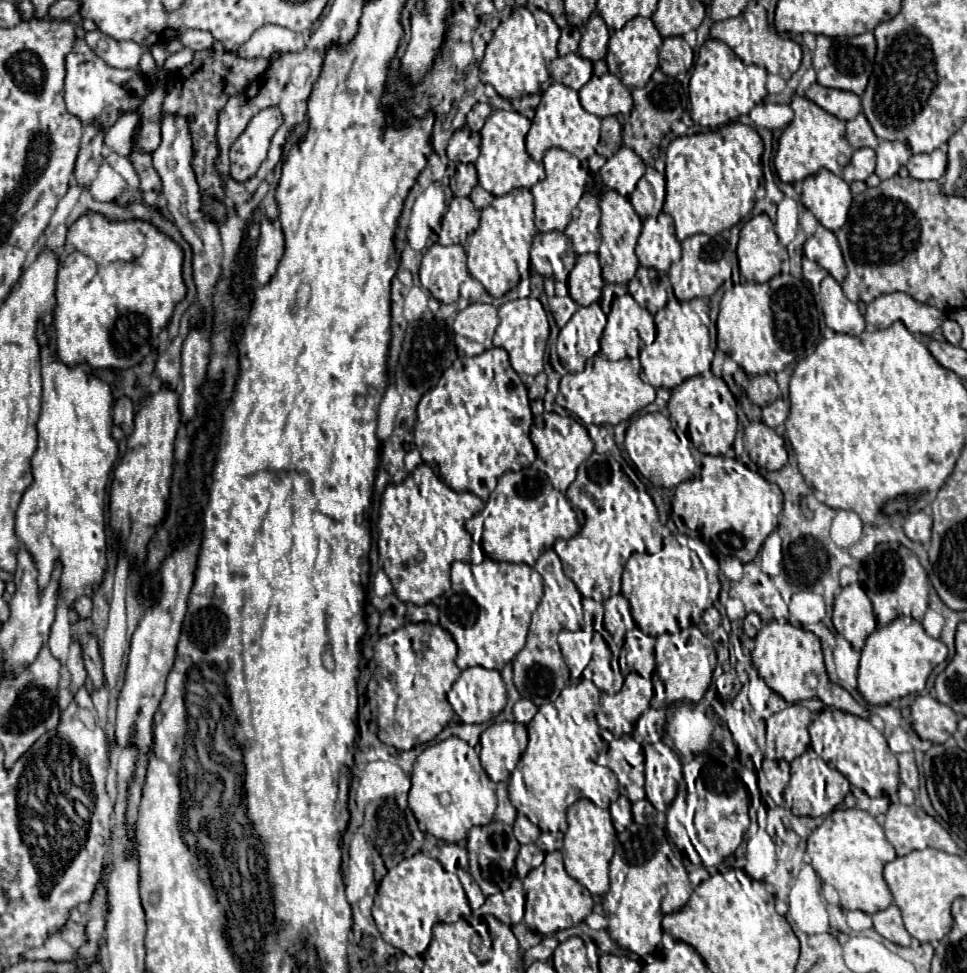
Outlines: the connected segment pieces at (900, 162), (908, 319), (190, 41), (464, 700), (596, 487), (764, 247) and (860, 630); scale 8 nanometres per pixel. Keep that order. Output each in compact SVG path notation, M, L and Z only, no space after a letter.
M880 142L880 146L876 148L876 156L876 174L880 180L888 180L898 174L898 170L908 162L912 152L902 142Z
M892 292L870 302L864 318L876 328L890 328L896 320L900 320L912 334L932 334L942 326L946 314L938 308L914 302L904 292Z
M186 30L182 36L180 36L182 44L186 48L190 48L192 52L196 50L204 50L204 48L212 48L214 44L214 38L210 32L204 32L204 30Z
M466 668L452 684L448 702L466 724L490 722L506 706L506 686L498 670Z
M596 452L578 468L578 476L567 489L566 498L582 530L574 538L556 540L554 544L564 566L564 574L586 598L592 598L596 592L602 594L602 600L620 594L620 576L630 554L656 553L662 549L662 536L655 534L661 523L653 499L637 473L625 461L618 462Z
M760 214L742 226L736 254L740 274L748 282L768 282L780 274L786 248L780 244L770 218Z
M850 584L836 594L834 600L834 628L842 634L854 650L862 650L866 638L876 630L872 602L860 584Z

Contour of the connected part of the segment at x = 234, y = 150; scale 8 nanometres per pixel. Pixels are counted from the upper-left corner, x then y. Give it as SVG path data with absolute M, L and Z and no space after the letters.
M266 108L258 112L240 138L230 148L230 174L234 180L244 182L256 174L260 164L266 160L270 140L282 124L282 112L278 108Z

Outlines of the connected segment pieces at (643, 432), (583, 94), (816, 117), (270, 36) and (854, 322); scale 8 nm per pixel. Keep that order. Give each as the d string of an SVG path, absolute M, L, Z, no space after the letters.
M666 406L662 411L640 416L628 426L624 440L624 448L632 458L636 471L644 478L648 478L654 486L662 488L674 488L680 482L690 480L698 470L698 464L692 453L693 444L687 432L674 432L668 413Z
M614 74L592 76L580 90L580 104L594 116L606 118L616 114L630 114L632 94Z
M794 94L790 106L794 110L794 120L782 132L778 142L778 152L774 158L778 178L782 182L794 184L794 182L802 182L810 174L816 174L820 168L828 168L830 172L840 176L842 166L838 164L838 156L840 154L844 154L846 158L852 156L852 148L846 142L844 122L798 94Z
M264 24L264 28L258 28L238 50L242 58L256 58L264 56L270 58L272 52L296 52L304 48L304 38L298 32L292 32L288 28L280 28L278 24Z
M826 276L822 280L820 291L815 296L815 303L823 304L822 312L825 323L834 332L852 334L852 336L858 336L864 332L866 322L858 306L844 296L840 284L832 276Z

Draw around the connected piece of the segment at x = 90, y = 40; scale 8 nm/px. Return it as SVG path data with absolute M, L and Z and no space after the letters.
M100 30L88 32L86 34L86 44L94 50L96 56L100 56L108 66L114 68L128 68L128 70L136 70L140 64L140 58L144 54L144 46L136 44L136 42L118 42L110 36L106 36Z

